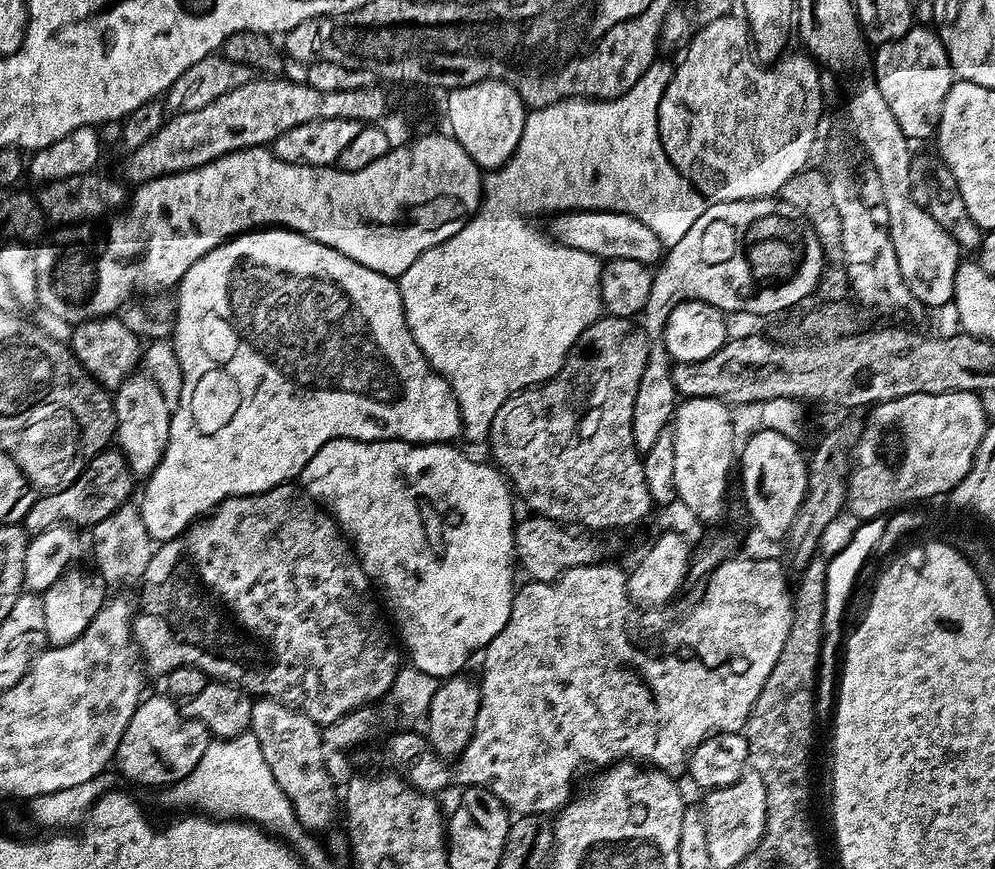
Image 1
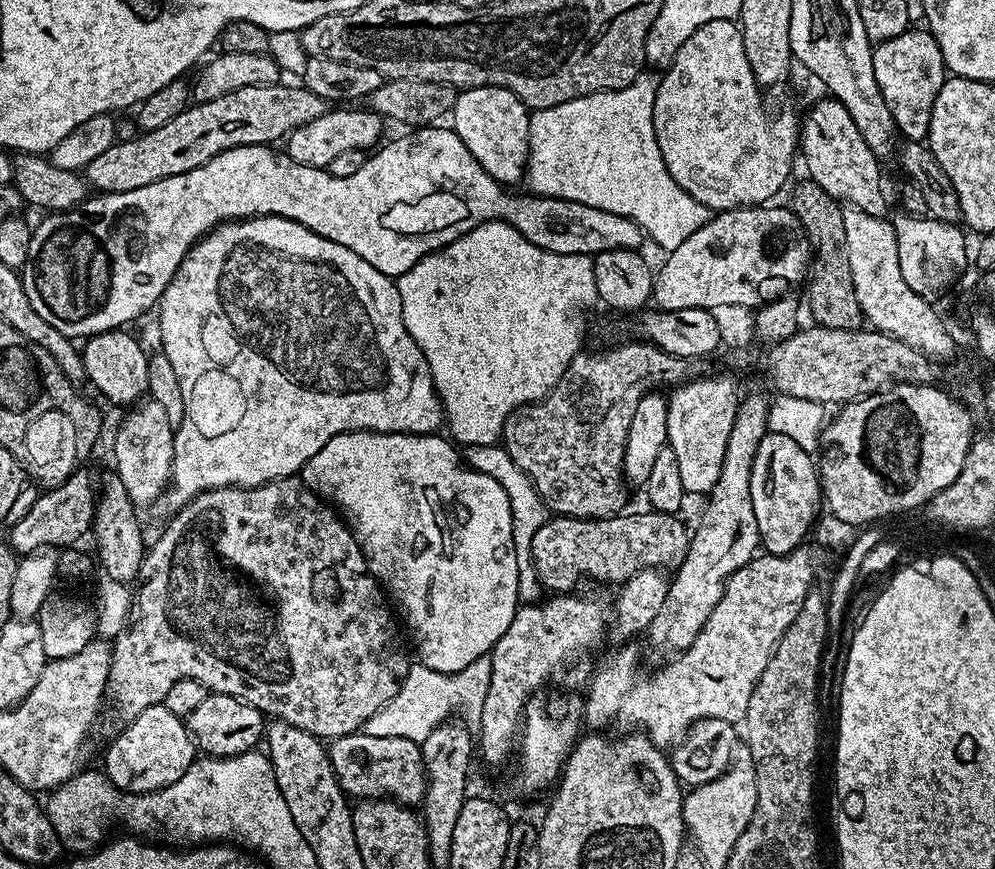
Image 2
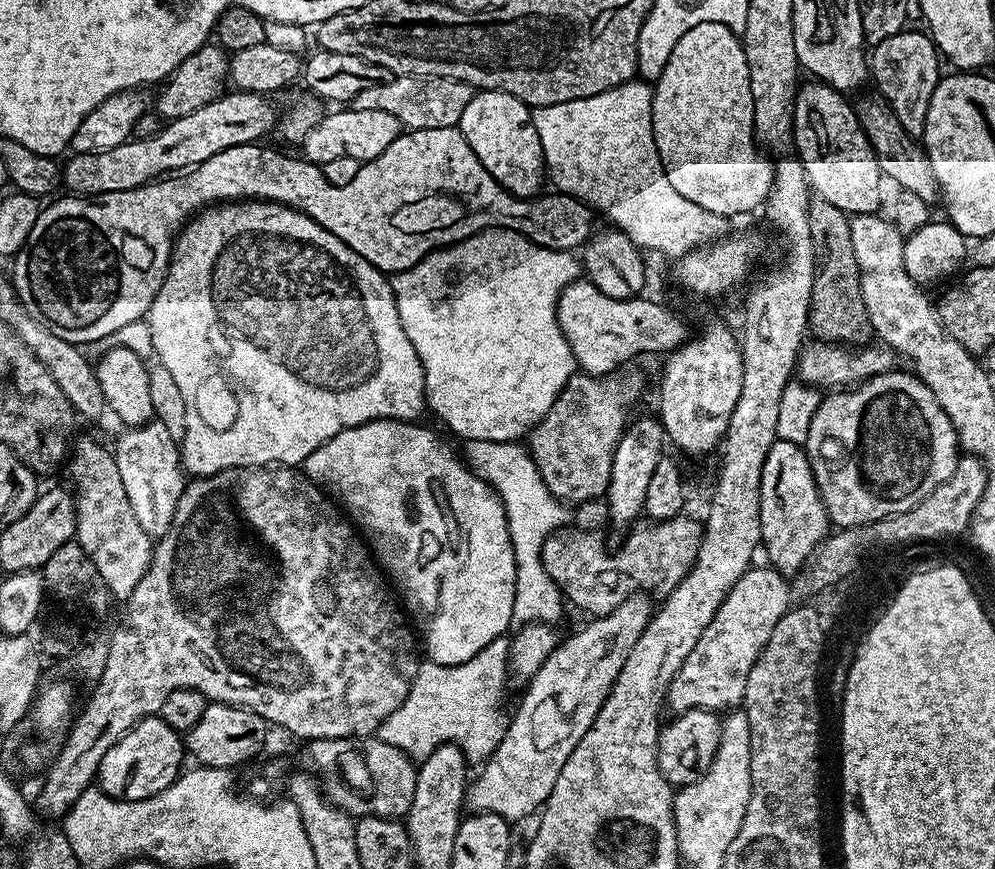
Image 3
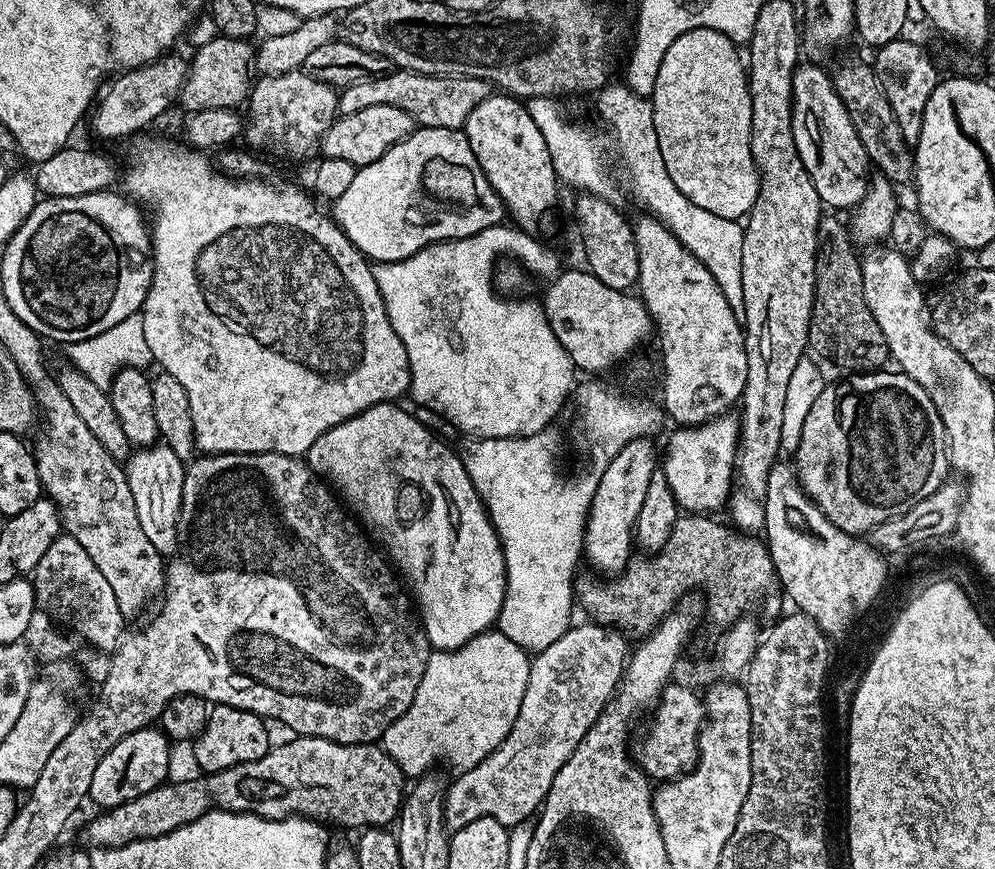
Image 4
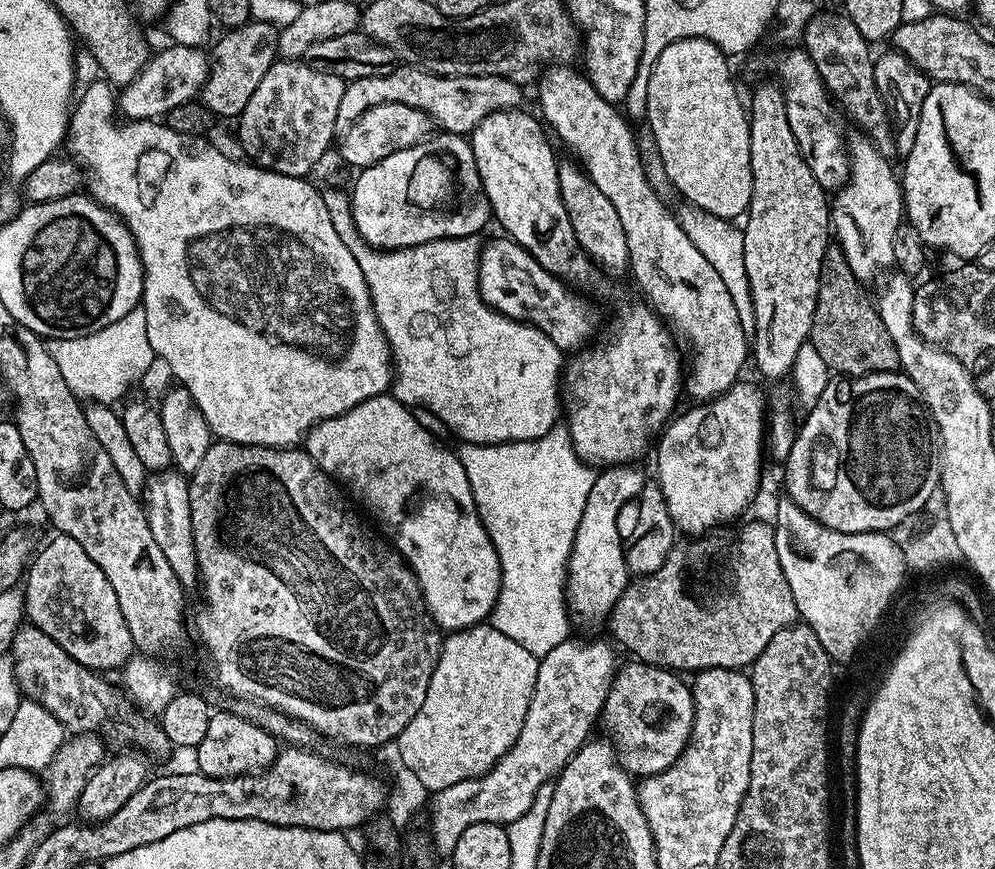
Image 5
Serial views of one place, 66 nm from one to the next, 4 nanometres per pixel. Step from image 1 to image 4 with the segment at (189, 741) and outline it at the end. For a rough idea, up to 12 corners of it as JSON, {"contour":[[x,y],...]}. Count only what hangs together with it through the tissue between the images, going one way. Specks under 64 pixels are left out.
{"contour":[[131,732],[98,762],[88,800],[100,810],[169,779],[170,740]]}

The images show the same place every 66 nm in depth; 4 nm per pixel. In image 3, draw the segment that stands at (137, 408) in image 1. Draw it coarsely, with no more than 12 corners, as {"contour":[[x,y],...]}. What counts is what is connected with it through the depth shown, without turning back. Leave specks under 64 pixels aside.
{"contour":[[155,418],[114,455],[142,530],[170,530],[184,493],[181,445]]}

